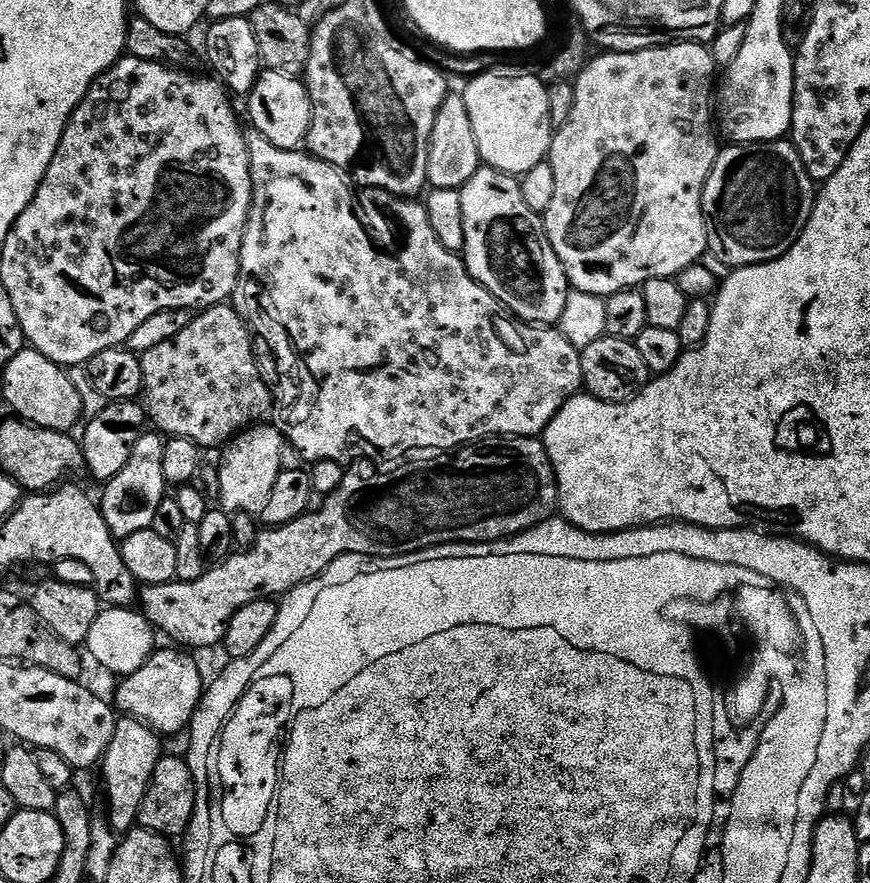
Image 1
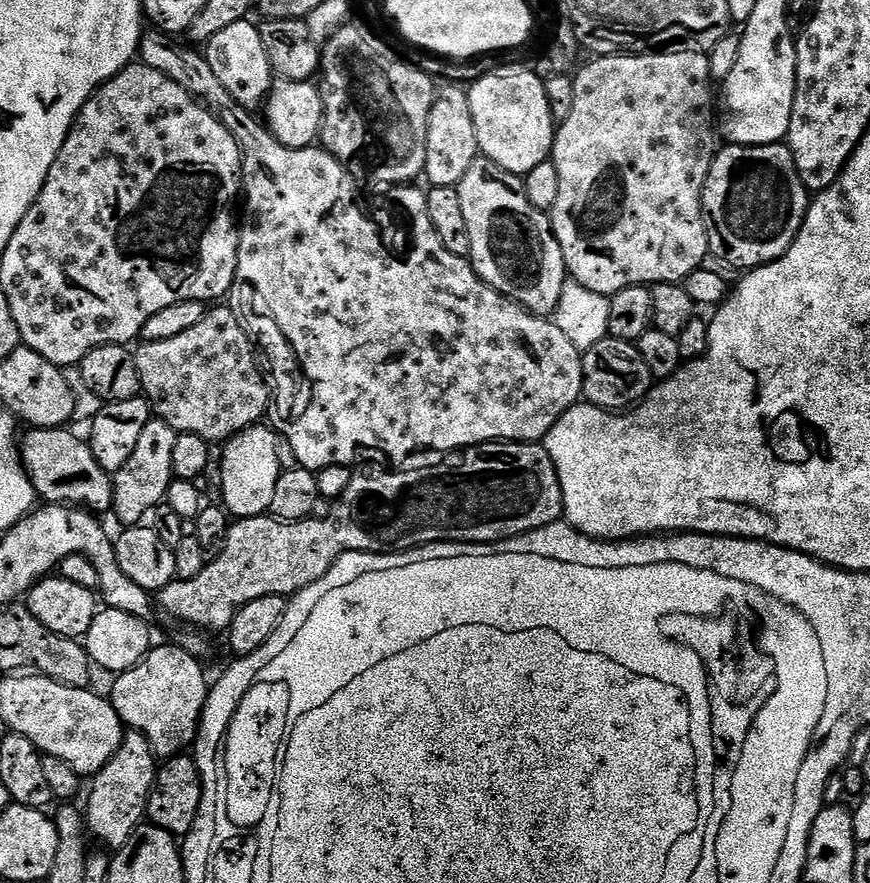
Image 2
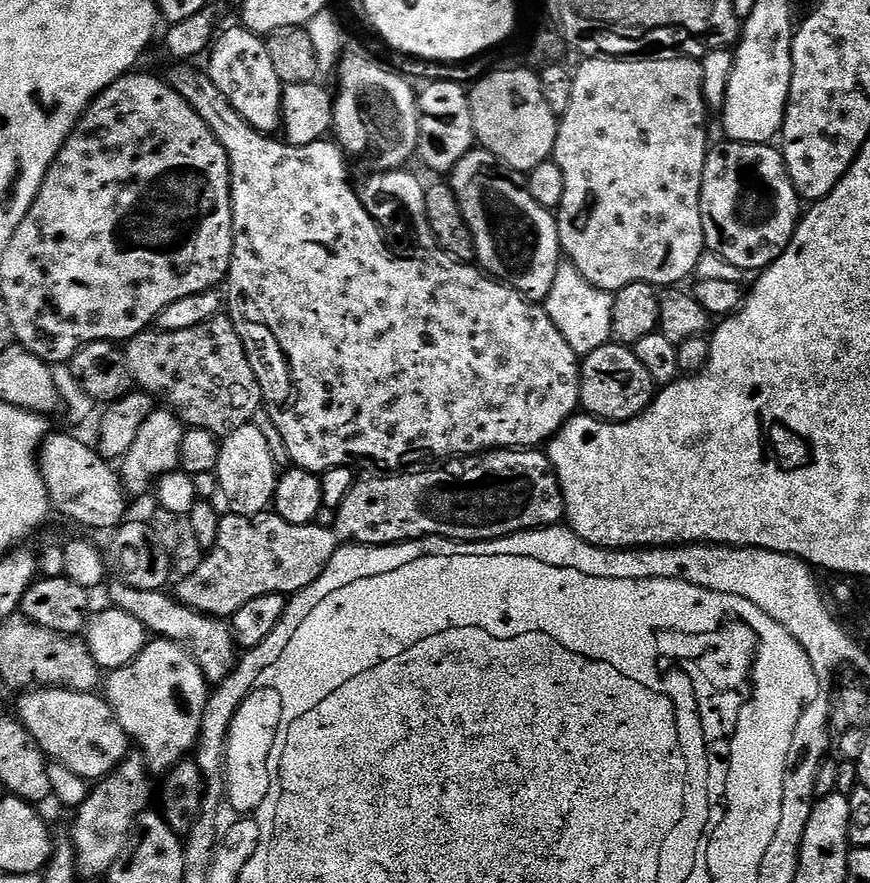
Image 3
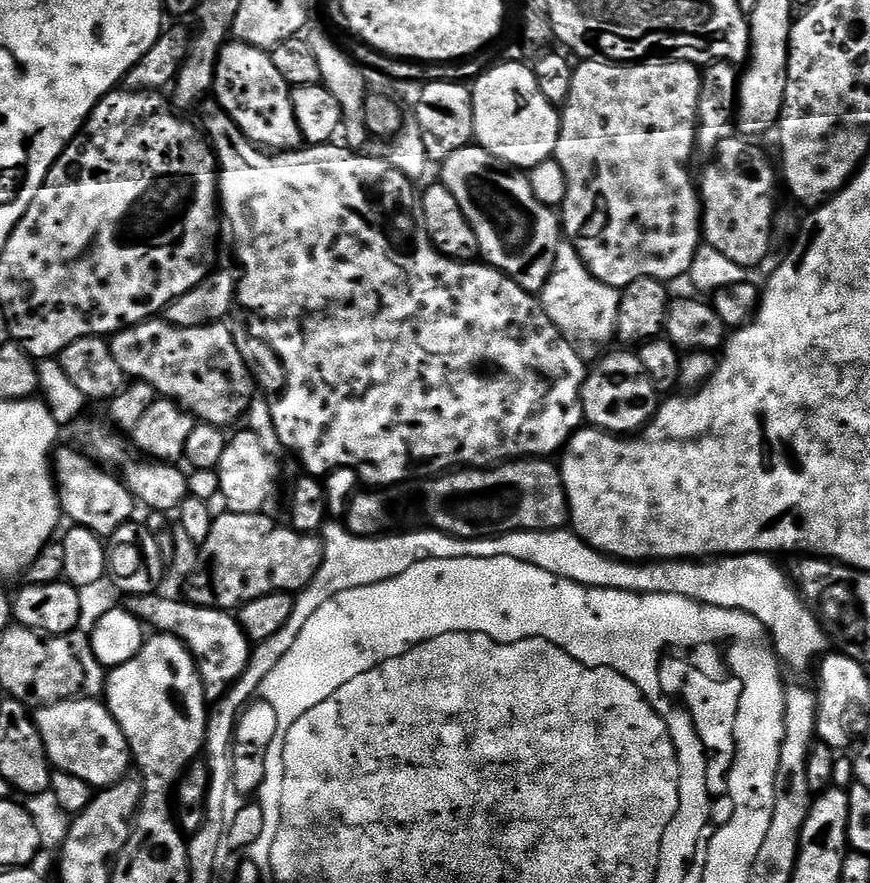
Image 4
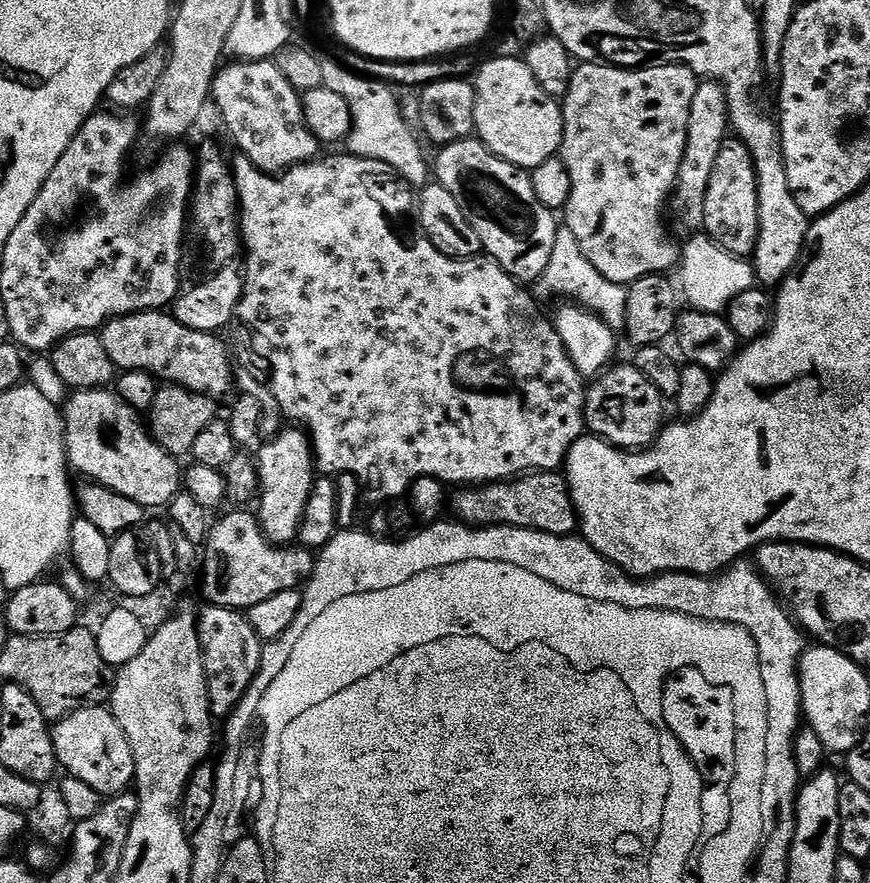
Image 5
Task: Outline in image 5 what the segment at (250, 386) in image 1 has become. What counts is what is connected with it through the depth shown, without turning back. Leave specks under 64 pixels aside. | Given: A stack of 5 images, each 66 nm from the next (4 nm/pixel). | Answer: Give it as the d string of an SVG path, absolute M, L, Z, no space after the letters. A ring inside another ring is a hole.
M167 311L120 316L117 320L109 320L99 329L98 335L117 370L148 372L165 385L177 384L179 388L211 398L221 398L234 388L233 357L230 348L219 340L221 337L215 332L190 330Z

